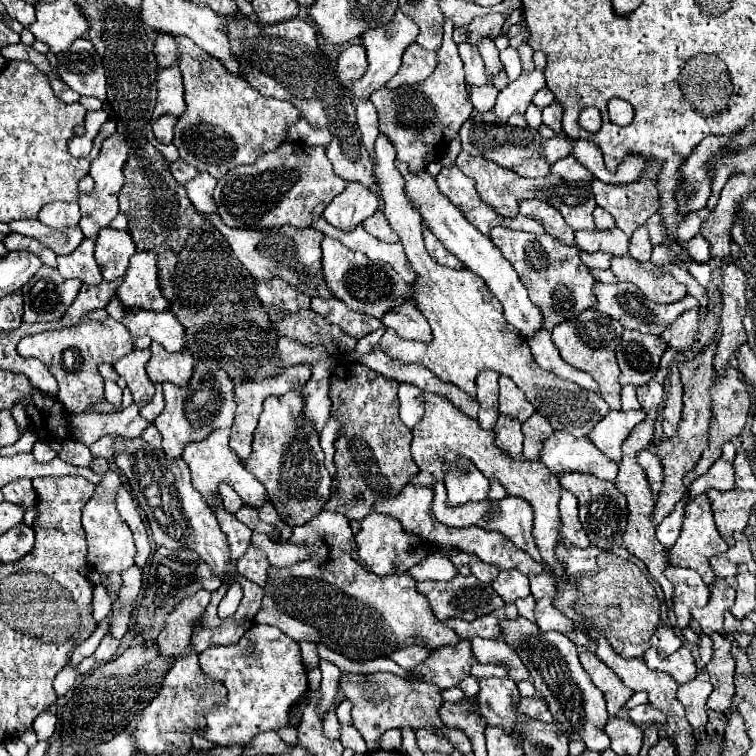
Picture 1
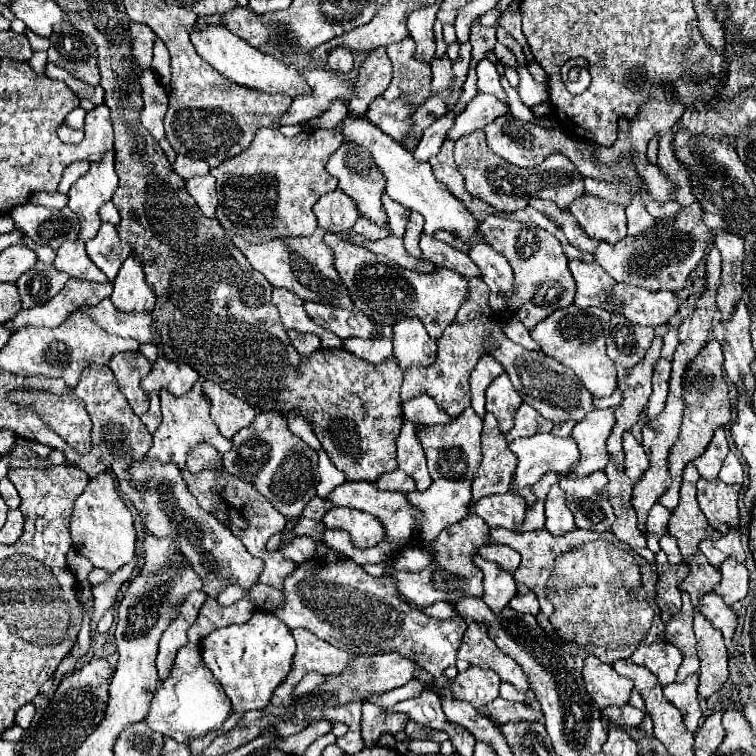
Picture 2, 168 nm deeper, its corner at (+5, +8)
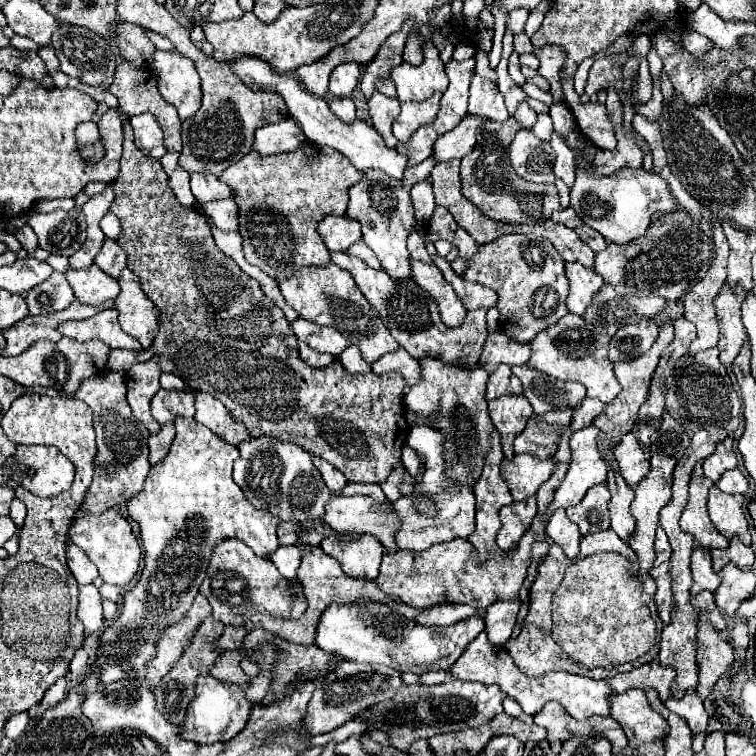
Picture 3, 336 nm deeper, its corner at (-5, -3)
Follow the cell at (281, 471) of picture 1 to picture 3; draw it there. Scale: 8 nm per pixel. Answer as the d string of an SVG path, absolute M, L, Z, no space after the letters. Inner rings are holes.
M258 437L238 445L240 459L234 463L234 481L246 499L258 509L266 509L282 521L320 519L330 491L324 485L308 451L294 443L280 443L274 437Z

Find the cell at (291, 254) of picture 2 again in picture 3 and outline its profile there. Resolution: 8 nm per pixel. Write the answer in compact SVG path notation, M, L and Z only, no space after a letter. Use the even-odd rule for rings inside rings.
M330 263L330 267L304 267L302 271L296 271L292 279L280 283L280 291L300 317L322 327L334 327L342 331L342 335L360 349L364 361L368 363L374 363L378 357L398 347L378 311L366 301L354 283L352 275L334 267L334 263Z

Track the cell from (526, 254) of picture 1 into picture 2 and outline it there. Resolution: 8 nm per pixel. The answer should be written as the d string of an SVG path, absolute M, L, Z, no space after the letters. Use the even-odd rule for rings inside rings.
M498 214L488 216L480 224L480 232L484 232L484 240L488 240L502 256L506 256L514 270L516 292L510 304L510 312L518 316L526 328L534 328L554 310L574 304L576 282L568 268L568 256L564 254L560 240L556 240L550 232L532 222L514 222Z

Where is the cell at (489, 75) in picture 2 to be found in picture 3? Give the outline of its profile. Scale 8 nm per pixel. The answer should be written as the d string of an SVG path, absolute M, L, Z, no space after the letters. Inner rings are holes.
M522 103L518 109L516 109L516 113L514 113L514 117L516 117L516 121L518 123L522 123L524 127L534 127L534 123L536 123L536 111L528 105L528 103Z

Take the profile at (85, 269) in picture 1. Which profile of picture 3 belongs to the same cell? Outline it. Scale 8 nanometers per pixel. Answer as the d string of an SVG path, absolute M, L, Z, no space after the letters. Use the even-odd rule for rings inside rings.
M90 265L88 269L78 269L78 271L68 269L66 277L68 277L70 287L74 289L74 297L80 303L86 303L92 307L108 299L114 299L120 291L118 281L106 275L104 271L100 271L96 265Z

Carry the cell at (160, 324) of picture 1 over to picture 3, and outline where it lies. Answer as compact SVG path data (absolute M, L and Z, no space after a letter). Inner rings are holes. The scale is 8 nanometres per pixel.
M114 307L100 311L100 313L96 313L90 319L62 321L62 323L58 323L58 331L64 337L74 339L78 343L86 343L86 341L98 339L98 341L106 343L112 349L116 349L116 347L132 349L132 351L140 351L142 349L138 339L126 335L118 327L118 311L114 311Z

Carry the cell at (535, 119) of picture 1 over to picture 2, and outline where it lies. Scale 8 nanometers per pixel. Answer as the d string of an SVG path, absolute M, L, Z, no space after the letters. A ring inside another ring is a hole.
M518 64L516 70L518 70L518 76L520 76L518 94L520 94L522 102L524 102L528 108L534 108L534 106L542 104L544 100L548 100L548 86L546 86L546 84L538 84L538 82L530 76L526 64Z

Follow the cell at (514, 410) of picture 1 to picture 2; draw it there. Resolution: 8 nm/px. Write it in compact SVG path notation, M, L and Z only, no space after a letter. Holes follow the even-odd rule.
M502 372L486 390L486 410L492 412L498 420L498 426L504 434L514 426L514 414L520 408L522 398L514 390L506 372Z

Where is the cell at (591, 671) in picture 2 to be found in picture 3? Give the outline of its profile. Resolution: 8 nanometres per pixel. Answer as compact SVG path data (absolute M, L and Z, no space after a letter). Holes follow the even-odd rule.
M630 689L622 695L612 693L610 715L624 729L632 749L650 741L662 741L668 733L666 719L648 705L642 689Z

